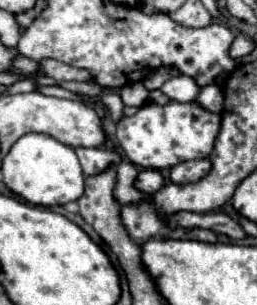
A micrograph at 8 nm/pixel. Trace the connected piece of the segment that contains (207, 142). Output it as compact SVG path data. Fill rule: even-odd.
M195 101L169 105L145 103L135 115L123 117L117 123L117 141L129 161L143 169L169 169L191 159L205 159L213 151L215 137L221 127L221 117L201 109Z

